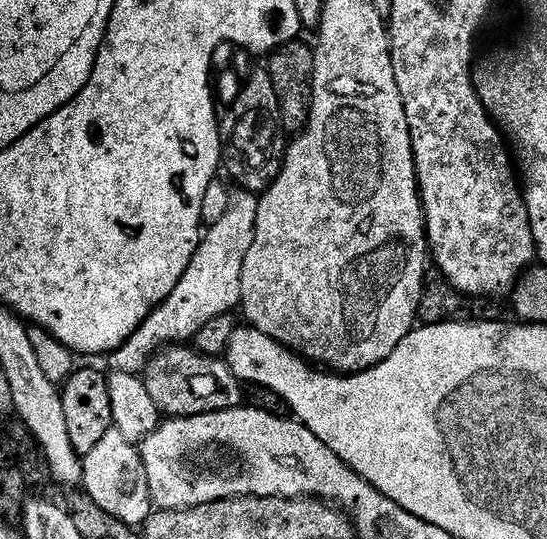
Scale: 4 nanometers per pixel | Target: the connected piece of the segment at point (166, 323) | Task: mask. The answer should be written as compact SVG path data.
M242 188L230 198L230 203L226 206L226 211L214 222L214 227L207 229L202 235L202 240L198 244L198 250L192 256L180 284L172 288L172 292L165 300L158 305L154 311L146 317L144 324L128 338L126 343L118 350L112 351L108 355L110 370L120 374L141 375L150 363L150 359L160 350L165 350L168 346L175 344L186 344L194 339L196 332L208 324L208 320L216 320L216 316L231 313L241 303L242 293L240 292L240 280L242 279L242 269L244 260L248 256L248 248L252 248L252 240L256 232L256 216L258 215L258 198L251 191Z

